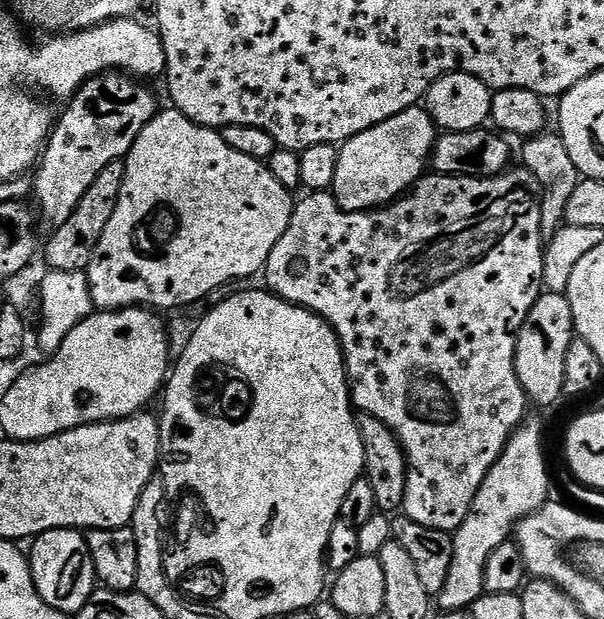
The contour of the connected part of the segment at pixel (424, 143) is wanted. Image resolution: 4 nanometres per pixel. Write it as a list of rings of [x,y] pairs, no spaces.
[[[420,105],[391,116],[391,120],[383,120],[383,124],[367,128],[367,132],[359,132],[359,136],[340,147],[331,191],[333,199],[345,211],[351,212],[375,210],[397,201],[421,181],[430,165],[438,137],[437,123],[428,109]]]

